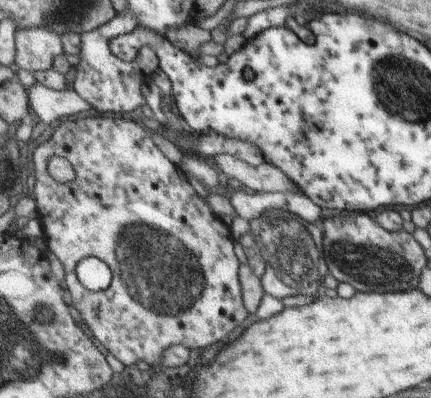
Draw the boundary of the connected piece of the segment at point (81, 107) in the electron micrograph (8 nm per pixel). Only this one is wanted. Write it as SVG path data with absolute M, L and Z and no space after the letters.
M37 81L26 91L30 96L30 107L39 116L42 126L52 124L60 118L70 118L70 116L90 112L93 107L75 88L54 90Z

